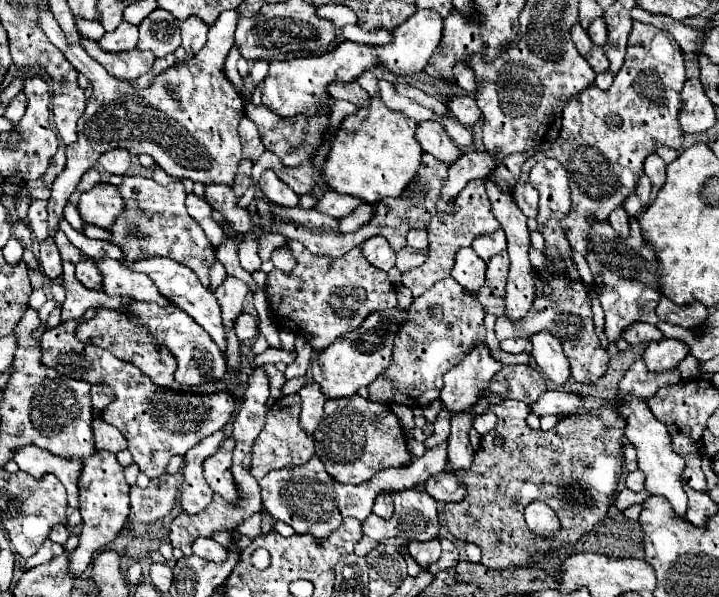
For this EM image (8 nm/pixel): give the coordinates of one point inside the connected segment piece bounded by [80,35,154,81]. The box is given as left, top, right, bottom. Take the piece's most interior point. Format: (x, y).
(127, 66)

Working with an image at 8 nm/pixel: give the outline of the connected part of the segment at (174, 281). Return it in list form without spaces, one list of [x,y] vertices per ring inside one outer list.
[[[148,257],[148,259],[138,259],[138,261],[120,259],[120,263],[124,267],[128,267],[130,271],[146,273],[156,283],[158,291],[162,295],[166,295],[168,299],[172,299],[172,303],[176,307],[186,311],[212,337],[212,341],[220,347],[220,351],[226,353],[226,329],[224,329],[224,323],[222,323],[222,313],[220,313],[218,299],[216,299],[214,291],[210,291],[208,287],[204,287],[200,283],[200,279],[196,277],[196,273],[192,269],[188,269],[186,265],[180,265],[180,263],[172,261],[172,259],[166,259],[166,257]]]

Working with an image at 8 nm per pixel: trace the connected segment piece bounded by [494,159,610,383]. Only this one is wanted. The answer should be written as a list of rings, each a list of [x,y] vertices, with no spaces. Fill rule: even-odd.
[[[542,159],[532,167],[530,183],[540,193],[536,219],[538,219],[538,231],[546,239],[546,247],[544,247],[546,267],[542,271],[534,271],[536,297],[532,301],[530,311],[518,321],[510,321],[508,315],[500,315],[496,319],[494,331],[500,341],[508,337],[532,337],[540,331],[550,331],[562,343],[562,349],[570,361],[572,377],[582,383],[594,383],[598,377],[604,375],[610,355],[606,353],[606,349],[600,347],[600,339],[594,333],[590,297],[572,259],[572,247],[568,243],[568,237],[560,225],[572,205],[568,173],[558,159]]]

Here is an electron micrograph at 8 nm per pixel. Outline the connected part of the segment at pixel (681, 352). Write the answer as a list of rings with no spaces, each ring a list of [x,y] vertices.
[[[676,339],[650,343],[642,355],[648,371],[672,371],[688,355],[688,347]]]

